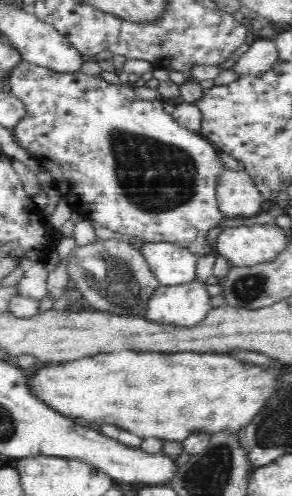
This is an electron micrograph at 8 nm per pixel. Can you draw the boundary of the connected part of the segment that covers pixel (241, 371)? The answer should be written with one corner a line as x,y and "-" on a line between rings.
110,349
72,361
39,363
23,372
30,394
66,417
92,417
98,425
118,425
141,438
156,436
174,441
186,439
194,431
220,431
224,427
240,429
260,409
264,395
272,391
272,375
238,363
228,354
211,352
154,353

